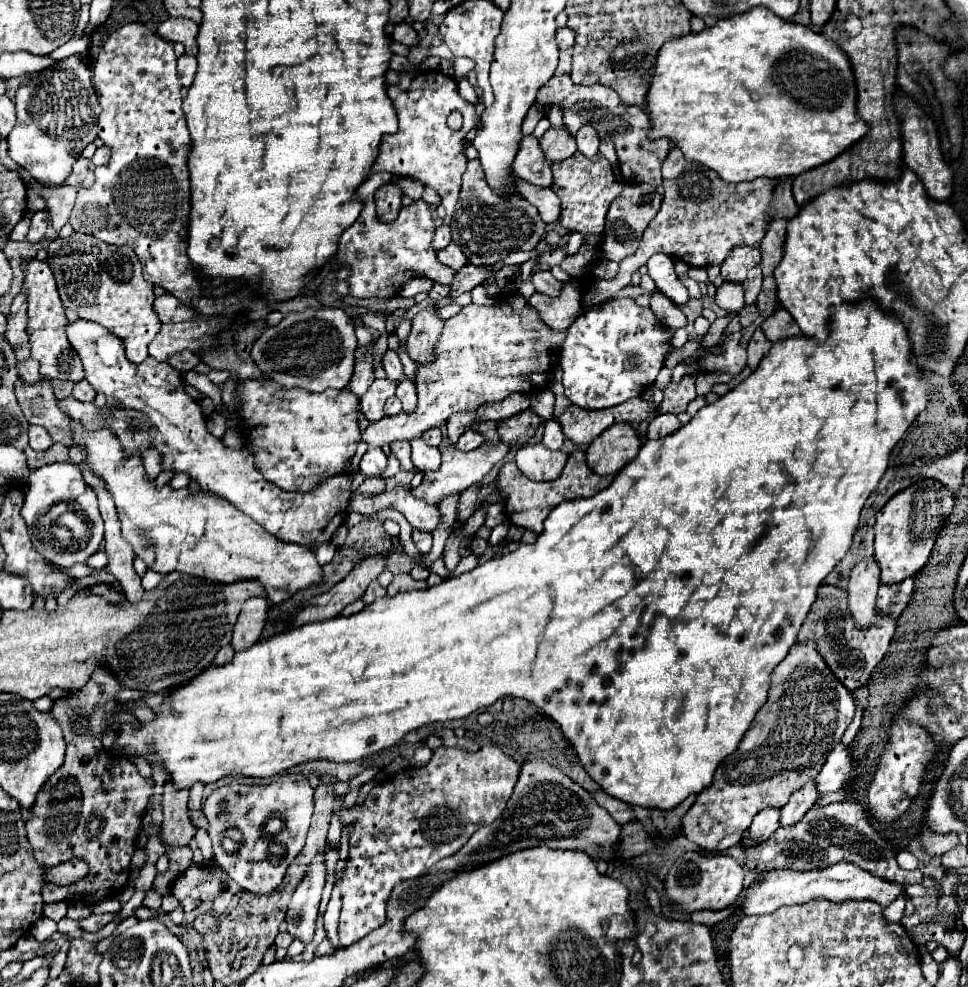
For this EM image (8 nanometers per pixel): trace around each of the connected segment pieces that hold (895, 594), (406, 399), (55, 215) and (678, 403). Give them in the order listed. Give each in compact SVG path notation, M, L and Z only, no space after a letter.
M906 578L898 584L882 584L880 590L878 590L878 598L876 598L876 608L888 616L888 610L890 610L890 616L896 620L902 610L906 608L910 596L914 592L914 580L912 578Z
M402 380L396 388L396 396L402 400L404 404L404 412L412 412L416 408L416 384L414 380Z
M28 184L28 190L38 192L46 206L48 206L48 214L52 220L54 230L60 230L66 222L68 216L74 208L74 200L76 200L76 188L72 186L58 186L58 188L40 188L36 184Z
M684 376L684 380L680 384L670 384L664 390L664 402L656 408L658 412L672 412L672 414L680 414L686 410L686 406L696 398L696 376Z

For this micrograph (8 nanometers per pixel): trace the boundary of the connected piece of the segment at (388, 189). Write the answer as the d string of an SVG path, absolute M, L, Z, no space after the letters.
M384 184L376 190L376 210L378 210L378 218L382 222L392 222L396 220L396 216L400 214L402 208L402 190L396 184Z

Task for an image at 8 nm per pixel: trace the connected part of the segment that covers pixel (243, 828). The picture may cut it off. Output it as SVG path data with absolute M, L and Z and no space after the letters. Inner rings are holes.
M282 774L278 780L264 786L250 784L228 784L210 794L202 812L206 814L210 828L208 834L214 846L216 864L226 870L226 874L244 890L252 894L268 894L276 890L290 862L300 854L306 834L310 828L310 818L314 810L314 790L302 774ZM278 816L284 820L284 828L276 836L262 836L262 826L266 818ZM228 828L238 828L244 834L244 842L232 842L224 832Z

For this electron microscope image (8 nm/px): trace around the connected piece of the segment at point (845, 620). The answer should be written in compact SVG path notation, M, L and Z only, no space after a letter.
M822 584L818 588L818 598L812 604L812 610L806 616L798 638L808 640L810 636L814 636L814 640L818 644L818 650L824 656L830 670L836 672L840 682L850 692L854 692L860 686L870 682L870 678L874 674L874 668L884 658L884 654L886 654L886 650L890 646L894 630L896 630L896 622L890 620L890 618L880 618L872 628L856 628L852 624L852 614L848 612L846 590L842 590L838 586Z

